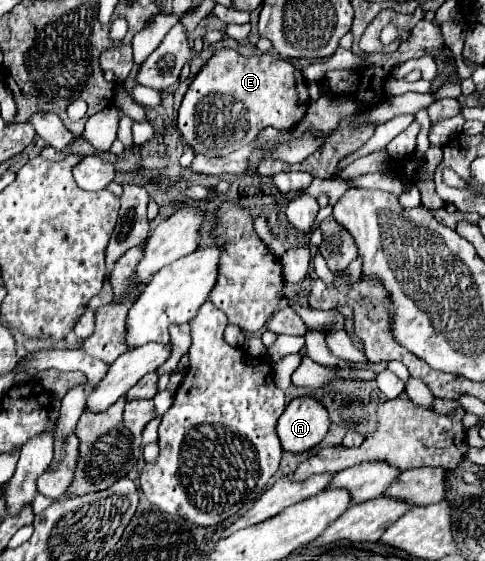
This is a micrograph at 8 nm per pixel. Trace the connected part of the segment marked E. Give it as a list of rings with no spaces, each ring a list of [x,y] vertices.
[[[216,51],[212,59],[202,67],[202,71],[192,79],[190,89],[182,101],[180,113],[178,113],[178,131],[182,133],[182,139],[194,147],[200,149],[206,157],[222,157],[232,153],[232,149],[240,149],[240,145],[248,145],[256,139],[256,135],[266,127],[276,127],[280,131],[292,129],[298,125],[300,117],[304,117],[308,109],[310,97],[304,83],[302,73],[290,65],[288,61],[280,59],[274,53],[254,55],[254,57],[242,57],[236,51]]]

